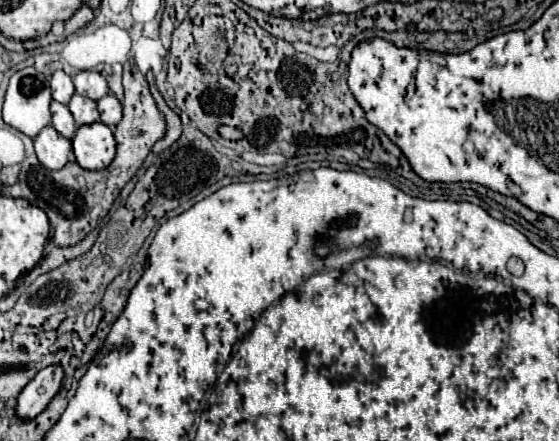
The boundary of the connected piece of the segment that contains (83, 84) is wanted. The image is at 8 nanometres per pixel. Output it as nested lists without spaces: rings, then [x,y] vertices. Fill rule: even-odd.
[[[86,70],[86,72],[78,72],[72,76],[74,80],[74,88],[80,96],[86,96],[86,98],[92,98],[92,100],[100,100],[102,96],[106,96],[110,90],[108,90],[108,84],[104,80],[104,76],[96,70]]]

